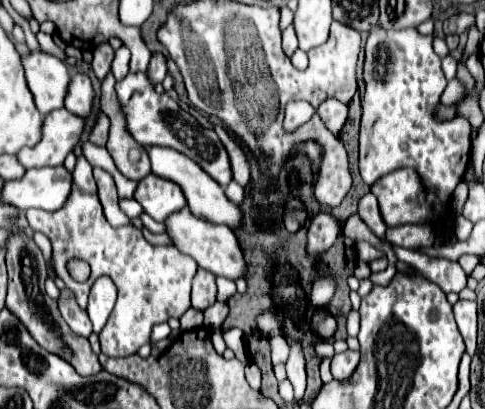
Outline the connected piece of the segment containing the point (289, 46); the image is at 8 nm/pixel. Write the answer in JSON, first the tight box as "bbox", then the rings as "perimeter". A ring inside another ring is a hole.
{"bbox":[283,24,297,56],"perimeter":[[[293,24],[283,30],[283,50],[287,56],[291,56],[297,50],[297,34],[295,34]]]}

